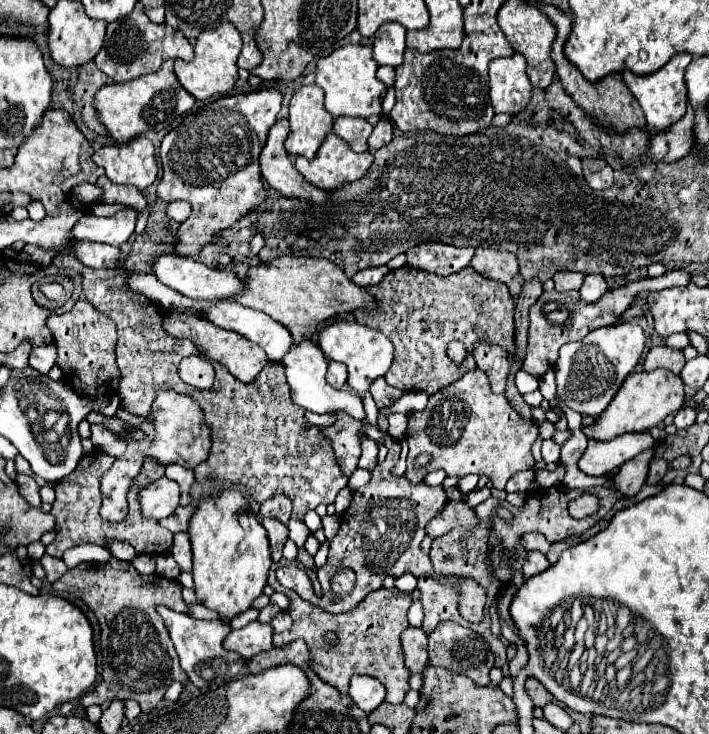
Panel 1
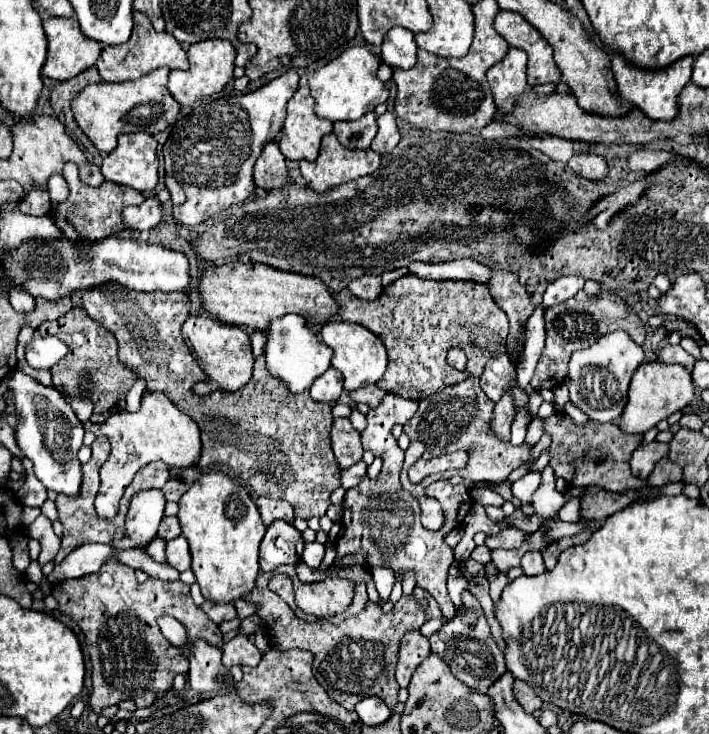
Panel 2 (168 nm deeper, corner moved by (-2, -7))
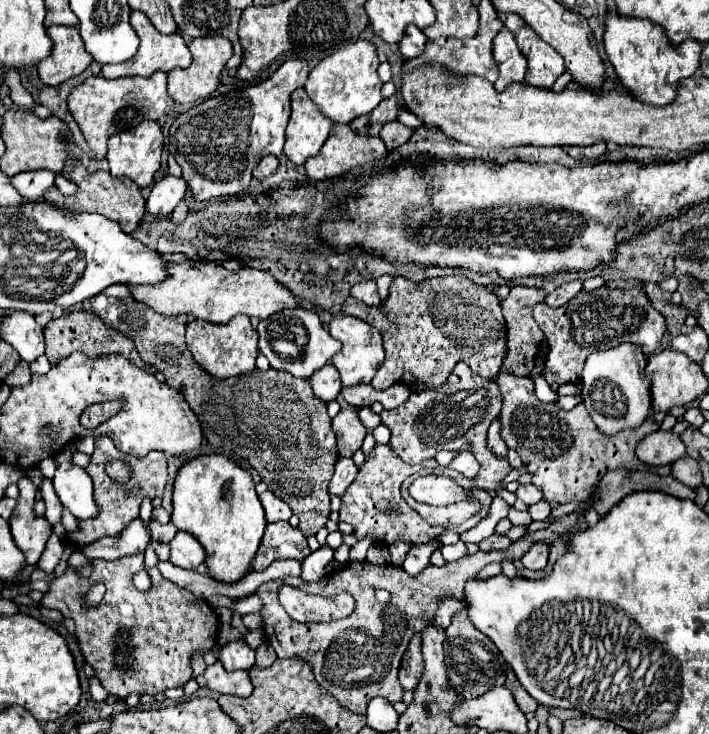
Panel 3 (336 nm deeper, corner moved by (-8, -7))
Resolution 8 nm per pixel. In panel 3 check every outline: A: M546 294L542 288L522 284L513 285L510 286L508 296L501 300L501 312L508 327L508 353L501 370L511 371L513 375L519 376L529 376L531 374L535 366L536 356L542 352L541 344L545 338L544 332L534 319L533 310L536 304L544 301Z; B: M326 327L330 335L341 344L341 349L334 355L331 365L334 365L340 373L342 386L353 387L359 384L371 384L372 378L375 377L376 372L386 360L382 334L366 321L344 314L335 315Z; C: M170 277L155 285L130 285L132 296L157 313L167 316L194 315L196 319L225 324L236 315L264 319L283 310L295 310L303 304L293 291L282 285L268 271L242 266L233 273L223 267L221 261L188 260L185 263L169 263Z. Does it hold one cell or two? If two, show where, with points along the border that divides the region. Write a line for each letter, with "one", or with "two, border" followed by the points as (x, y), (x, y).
A: one
B: one
C: one

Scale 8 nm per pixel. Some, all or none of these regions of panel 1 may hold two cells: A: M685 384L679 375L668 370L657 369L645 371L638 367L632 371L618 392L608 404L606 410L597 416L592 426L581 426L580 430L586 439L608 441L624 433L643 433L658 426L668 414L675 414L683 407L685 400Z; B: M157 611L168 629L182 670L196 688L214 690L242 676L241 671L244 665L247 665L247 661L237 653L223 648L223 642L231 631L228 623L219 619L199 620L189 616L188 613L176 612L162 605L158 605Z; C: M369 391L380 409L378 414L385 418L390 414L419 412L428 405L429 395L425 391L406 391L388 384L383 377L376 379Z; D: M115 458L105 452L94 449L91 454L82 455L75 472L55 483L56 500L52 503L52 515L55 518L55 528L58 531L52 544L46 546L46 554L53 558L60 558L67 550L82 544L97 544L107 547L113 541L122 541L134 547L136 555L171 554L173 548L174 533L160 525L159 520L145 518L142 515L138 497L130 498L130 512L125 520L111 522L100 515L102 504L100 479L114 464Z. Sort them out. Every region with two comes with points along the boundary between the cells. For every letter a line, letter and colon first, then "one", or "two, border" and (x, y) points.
A: one
B: one
C: two, border (406, 391), (397, 399), (379, 408)
D: one

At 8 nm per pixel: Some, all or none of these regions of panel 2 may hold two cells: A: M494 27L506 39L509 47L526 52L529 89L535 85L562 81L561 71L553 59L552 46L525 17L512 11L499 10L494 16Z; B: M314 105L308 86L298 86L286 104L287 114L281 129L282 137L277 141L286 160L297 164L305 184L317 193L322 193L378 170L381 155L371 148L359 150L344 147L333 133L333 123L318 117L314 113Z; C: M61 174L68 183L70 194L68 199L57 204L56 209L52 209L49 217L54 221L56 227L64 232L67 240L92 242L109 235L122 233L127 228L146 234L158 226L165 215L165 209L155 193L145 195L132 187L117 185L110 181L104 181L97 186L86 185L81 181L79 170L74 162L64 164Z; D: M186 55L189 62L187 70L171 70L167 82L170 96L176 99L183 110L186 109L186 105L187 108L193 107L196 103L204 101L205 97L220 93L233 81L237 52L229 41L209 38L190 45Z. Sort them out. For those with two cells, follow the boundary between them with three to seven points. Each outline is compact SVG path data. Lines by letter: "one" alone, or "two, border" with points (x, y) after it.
A: one
B: two, border (332, 132), (330, 131), (321, 139), (317, 156), (314, 160), (303, 159), (297, 164)
C: two, border (146, 195), (139, 204), (128, 205), (121, 212), (122, 222), (127, 227)
D: one

